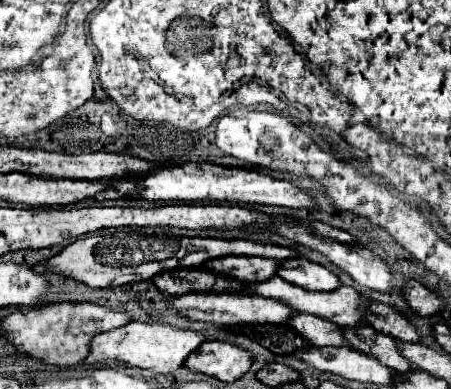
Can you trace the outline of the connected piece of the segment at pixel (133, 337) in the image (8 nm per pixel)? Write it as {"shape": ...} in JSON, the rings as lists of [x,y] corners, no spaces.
{"shape":[[[128,323],[124,327],[106,331],[106,333],[98,333],[92,339],[90,345],[90,353],[84,359],[86,365],[90,363],[98,363],[98,361],[122,361],[128,363],[132,367],[140,367],[140,369],[150,369],[154,373],[172,373],[176,371],[184,359],[196,351],[196,347],[200,347],[204,343],[204,335],[196,333],[196,331],[184,331],[184,329],[176,329],[170,325],[156,325],[156,323]]]}

